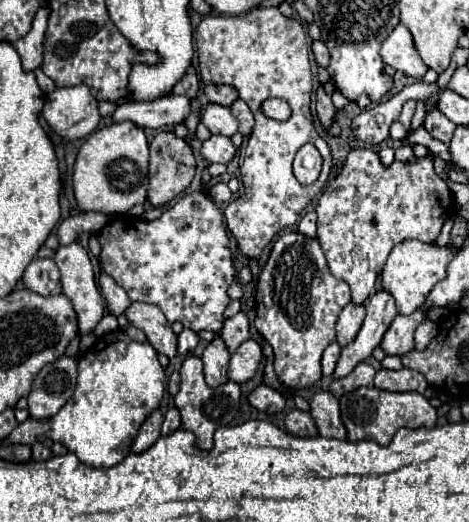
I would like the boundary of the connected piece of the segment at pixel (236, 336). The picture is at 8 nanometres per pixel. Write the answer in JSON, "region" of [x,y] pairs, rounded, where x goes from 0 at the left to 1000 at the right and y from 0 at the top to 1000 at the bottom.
{"region":[[[510,596],[505,603],[497,603],[497,607],[488,607],[480,615],[475,634],[467,642],[475,646],[480,661],[497,676],[518,653],[527,653],[535,646],[535,638],[531,638],[531,607],[518,596]]]}

